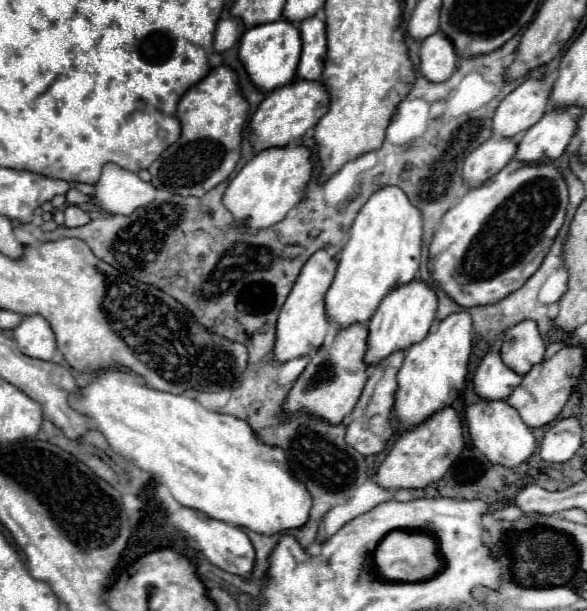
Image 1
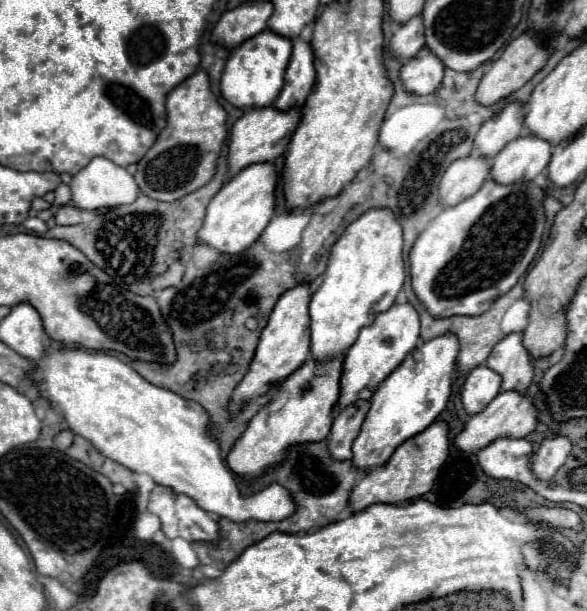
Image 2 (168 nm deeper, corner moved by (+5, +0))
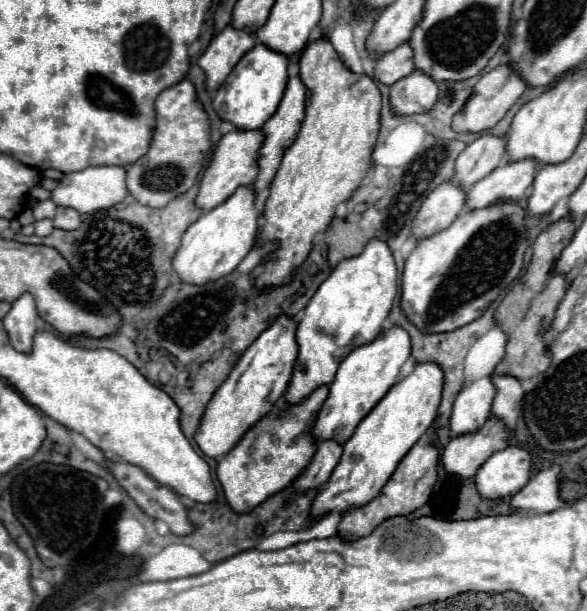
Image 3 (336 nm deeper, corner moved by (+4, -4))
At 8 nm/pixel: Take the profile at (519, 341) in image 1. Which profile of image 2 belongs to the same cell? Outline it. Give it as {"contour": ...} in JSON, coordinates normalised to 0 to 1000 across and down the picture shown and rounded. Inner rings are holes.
{"contour":[[[871,545],[853,555],[840,568],[830,588],[830,601],[853,614],[853,640],[894,643],[908,620],[908,597],[888,561],[888,545]]]}

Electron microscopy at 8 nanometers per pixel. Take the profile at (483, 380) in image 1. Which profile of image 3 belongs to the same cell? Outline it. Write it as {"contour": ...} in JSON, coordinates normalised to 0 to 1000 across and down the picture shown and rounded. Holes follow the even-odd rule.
{"contour":[[[821,617],[797,627],[773,656],[773,669],[767,682],[770,709],[787,712],[818,702],[825,689],[835,682],[842,646],[845,646],[845,633],[835,617]]]}

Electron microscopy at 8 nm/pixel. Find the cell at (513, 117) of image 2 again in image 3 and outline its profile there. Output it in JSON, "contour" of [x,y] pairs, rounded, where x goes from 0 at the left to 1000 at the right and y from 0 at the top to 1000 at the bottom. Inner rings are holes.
{"contour":[[[821,218],[777,260],[777,293],[797,309],[862,260],[862,224]]]}

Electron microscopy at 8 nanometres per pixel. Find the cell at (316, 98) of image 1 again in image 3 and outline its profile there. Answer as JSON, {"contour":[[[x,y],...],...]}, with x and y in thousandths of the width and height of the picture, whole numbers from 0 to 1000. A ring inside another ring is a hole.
{"contour":[[[395,211],[392,218],[385,218],[365,254],[361,254],[361,264],[358,264],[358,273],[348,280],[348,290],[344,290],[344,300],[341,300],[341,316],[334,322],[334,336],[348,345],[375,336],[378,329],[385,329],[409,303],[426,303],[433,300],[436,286],[440,286],[440,247],[450,234],[450,218],[443,211],[422,211],[422,214],[412,214],[412,211]]]}

